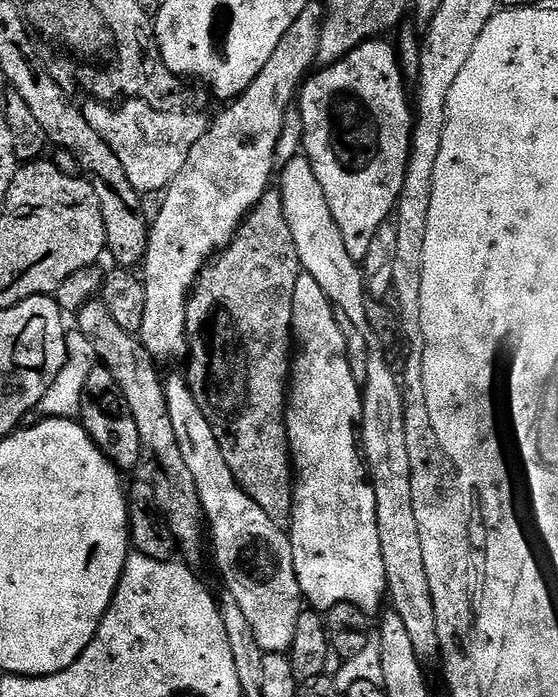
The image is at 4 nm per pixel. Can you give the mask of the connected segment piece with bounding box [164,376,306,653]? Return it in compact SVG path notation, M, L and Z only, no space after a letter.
M180 376L167 377L164 393L182 458L186 458L186 466L190 466L190 474L194 474L198 486L204 515L210 525L210 544L216 547L218 564L228 582L227 591L246 614L265 653L287 653L288 647L297 643L300 613L306 604L294 570L291 535L275 524L236 480L222 454L207 411L198 396L196 401L191 386Z

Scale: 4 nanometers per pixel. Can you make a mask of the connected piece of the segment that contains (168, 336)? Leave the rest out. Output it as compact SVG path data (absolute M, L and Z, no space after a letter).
M309 10L298 17L294 26L286 30L282 42L278 42L278 50L274 50L262 74L254 78L254 82L241 96L237 96L225 107L228 109L217 120L213 119L209 123L208 131L190 150L186 166L163 193L164 205L151 221L148 250L142 261L146 310L138 333L138 339L157 361L176 360L179 356L187 354L188 340L184 335L190 332L188 298L196 287L200 271L213 256L231 244L233 238L238 235L241 224L247 220L248 213L256 207L264 193L269 191L271 184L268 183L271 180L273 183L274 173L278 168L276 151L282 138L285 117L297 99L298 89L309 75L308 67L317 63L316 52L320 49L321 31L321 13L319 16L315 10Z

